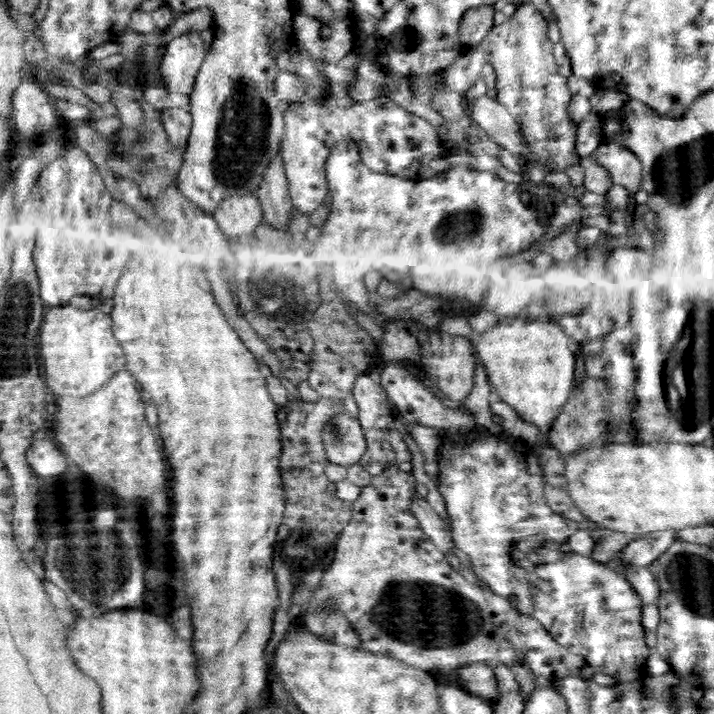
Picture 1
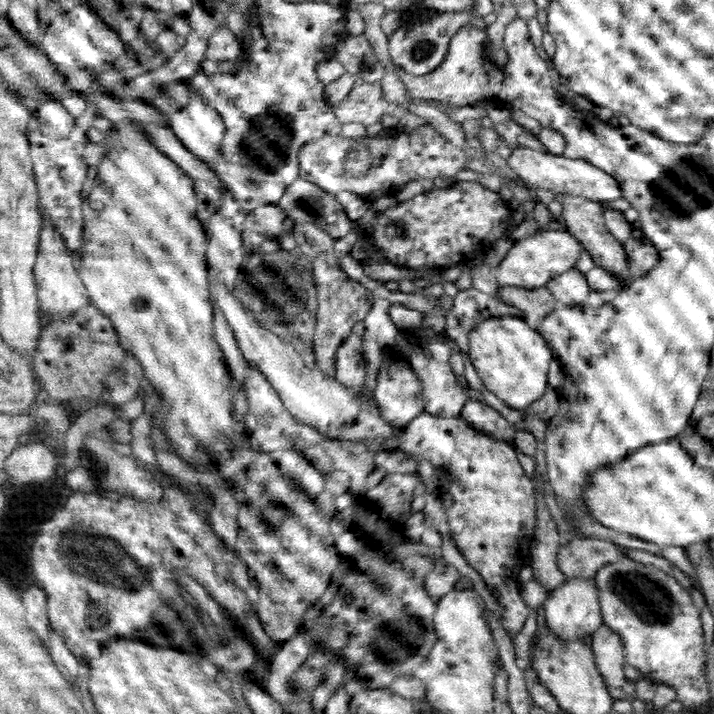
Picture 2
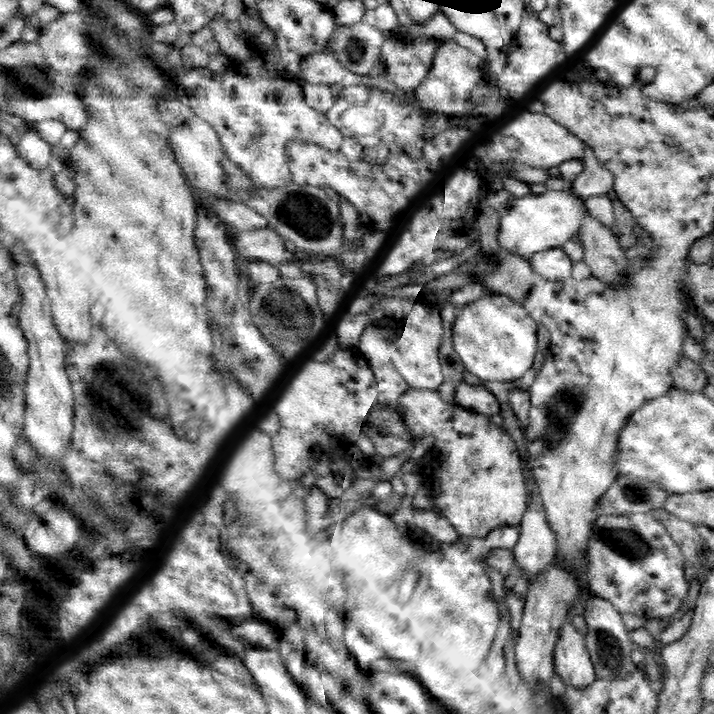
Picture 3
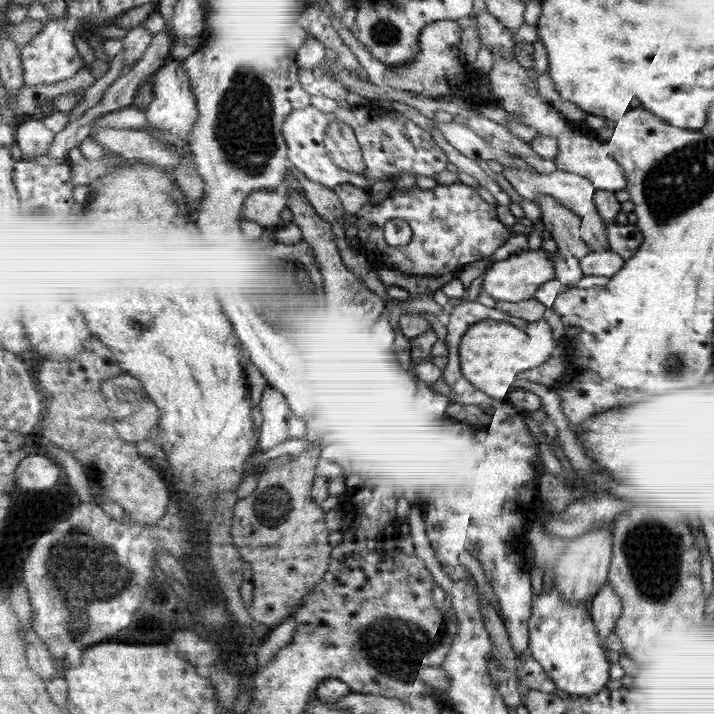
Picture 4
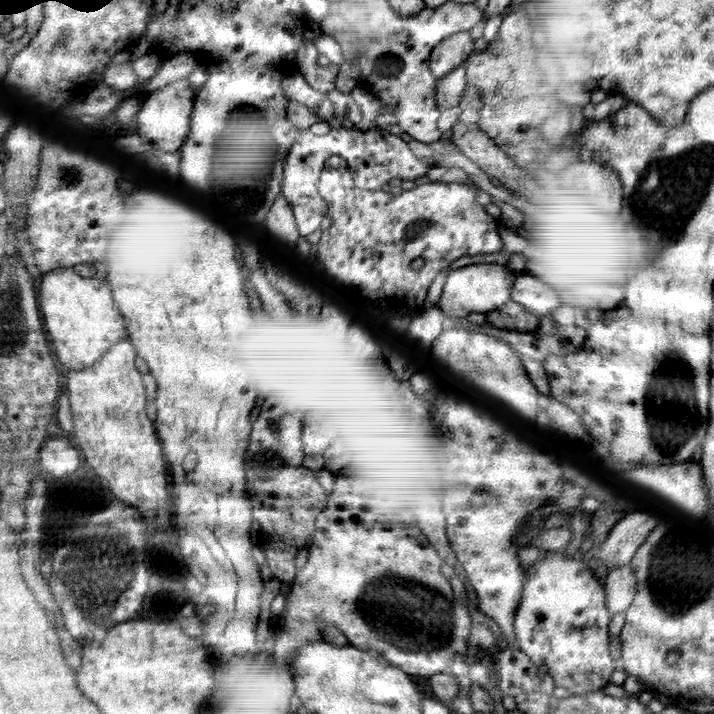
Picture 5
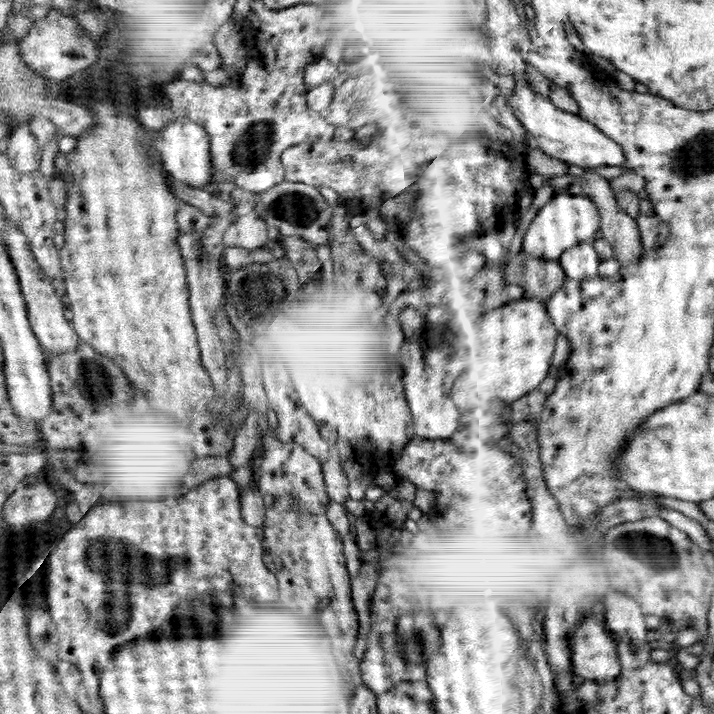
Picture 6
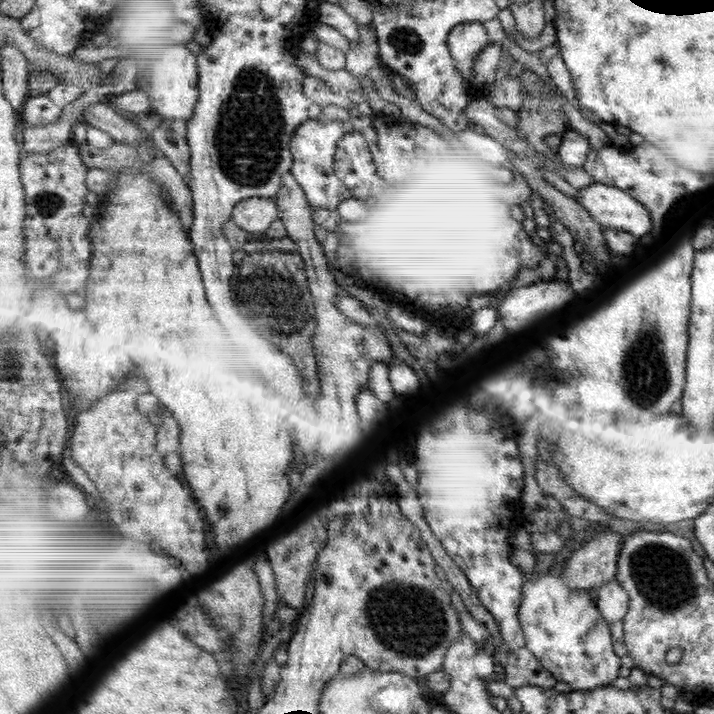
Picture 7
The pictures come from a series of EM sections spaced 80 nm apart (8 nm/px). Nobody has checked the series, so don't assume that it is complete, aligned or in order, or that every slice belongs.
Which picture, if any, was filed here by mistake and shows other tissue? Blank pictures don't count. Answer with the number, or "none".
none

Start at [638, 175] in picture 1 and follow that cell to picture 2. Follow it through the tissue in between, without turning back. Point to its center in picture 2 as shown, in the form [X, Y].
[547, 172]

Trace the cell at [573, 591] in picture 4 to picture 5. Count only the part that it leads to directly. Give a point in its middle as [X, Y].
[626, 538]

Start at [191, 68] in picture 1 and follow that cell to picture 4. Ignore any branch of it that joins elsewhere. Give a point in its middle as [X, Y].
[174, 109]

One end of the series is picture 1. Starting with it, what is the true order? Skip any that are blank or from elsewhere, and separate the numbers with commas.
1, 5, 7, 4, 2, 6, 3

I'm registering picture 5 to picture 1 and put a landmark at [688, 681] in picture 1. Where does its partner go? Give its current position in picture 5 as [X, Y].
[646, 694]

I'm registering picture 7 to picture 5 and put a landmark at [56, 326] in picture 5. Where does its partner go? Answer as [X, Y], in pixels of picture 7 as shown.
[65, 363]

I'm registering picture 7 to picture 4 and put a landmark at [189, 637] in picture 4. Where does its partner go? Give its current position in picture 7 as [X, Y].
[205, 618]

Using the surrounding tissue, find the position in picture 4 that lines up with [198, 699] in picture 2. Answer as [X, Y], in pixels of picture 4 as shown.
[183, 688]

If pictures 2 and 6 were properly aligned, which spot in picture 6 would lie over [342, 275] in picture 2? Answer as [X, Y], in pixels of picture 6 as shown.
[362, 260]

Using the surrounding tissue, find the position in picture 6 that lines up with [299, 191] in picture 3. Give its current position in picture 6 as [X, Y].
[289, 186]

